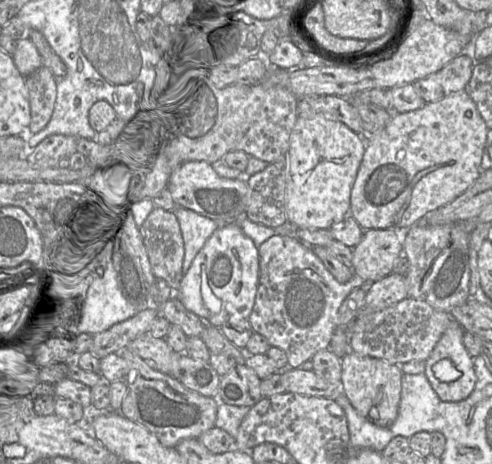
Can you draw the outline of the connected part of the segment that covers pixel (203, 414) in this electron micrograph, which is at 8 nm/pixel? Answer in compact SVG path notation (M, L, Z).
M129 348L118 353L128 364L129 372L124 379L129 390L136 394L137 420L153 433L165 447L175 448L187 438L199 438L215 426L219 401L187 389L171 375L158 371L151 364L134 354Z

